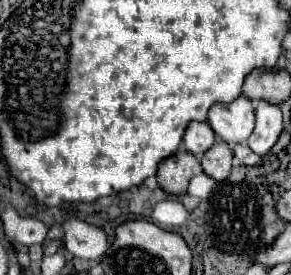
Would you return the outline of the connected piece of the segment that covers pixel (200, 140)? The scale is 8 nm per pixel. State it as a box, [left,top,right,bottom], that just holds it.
[184,120,216,156]

